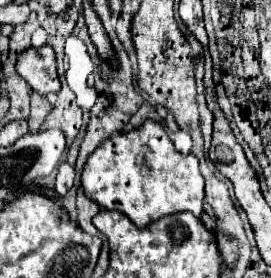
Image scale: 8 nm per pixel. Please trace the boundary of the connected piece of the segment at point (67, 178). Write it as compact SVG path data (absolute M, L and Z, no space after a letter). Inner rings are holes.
M62 163L62 165L58 167L58 175L56 175L56 193L58 193L60 197L64 197L64 195L68 193L68 189L72 187L72 183L74 183L74 175L76 175L74 165L70 165L70 163Z

